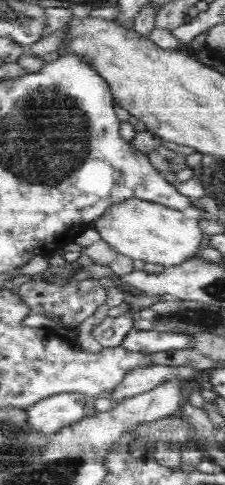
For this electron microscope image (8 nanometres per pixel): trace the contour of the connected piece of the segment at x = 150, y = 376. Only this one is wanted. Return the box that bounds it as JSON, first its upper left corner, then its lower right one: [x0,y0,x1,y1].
[99,365,196,407]

